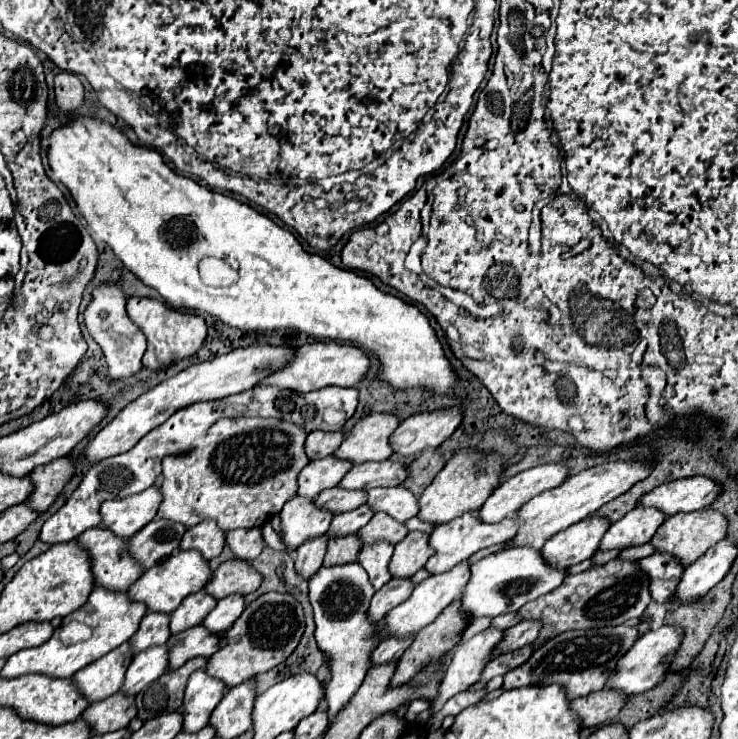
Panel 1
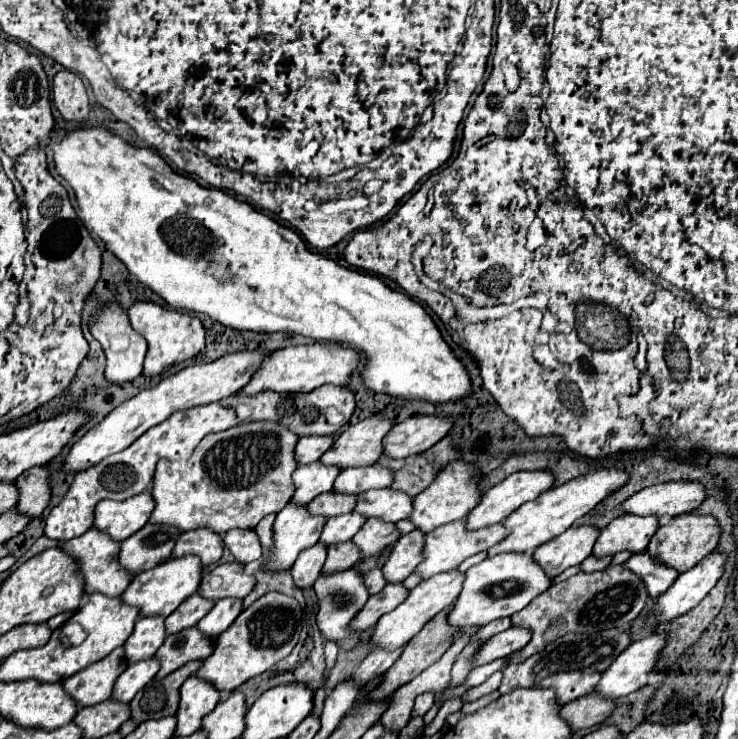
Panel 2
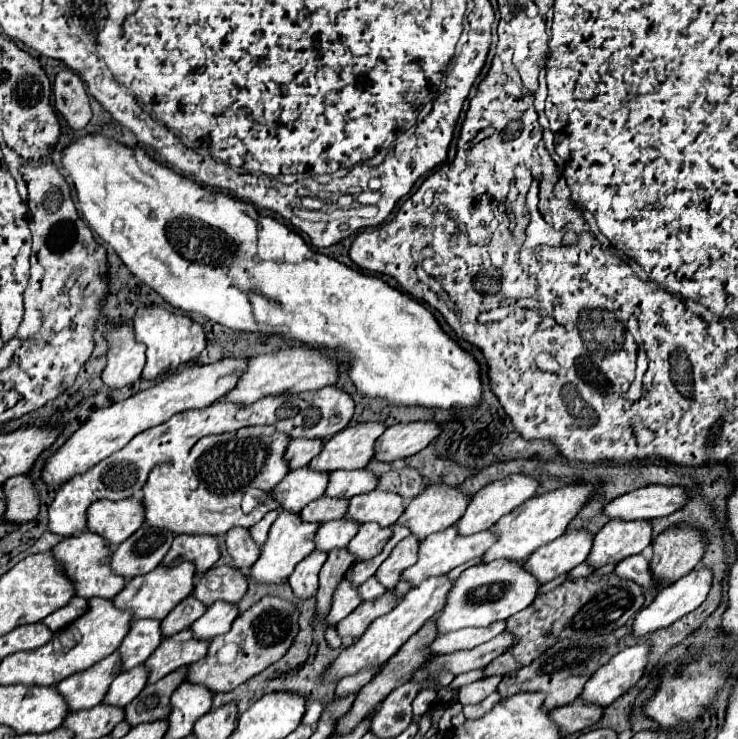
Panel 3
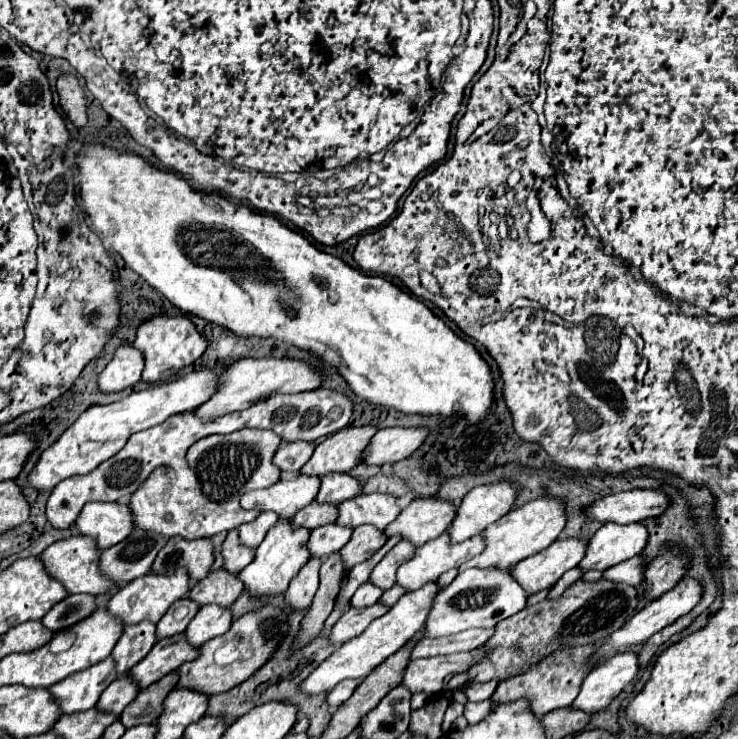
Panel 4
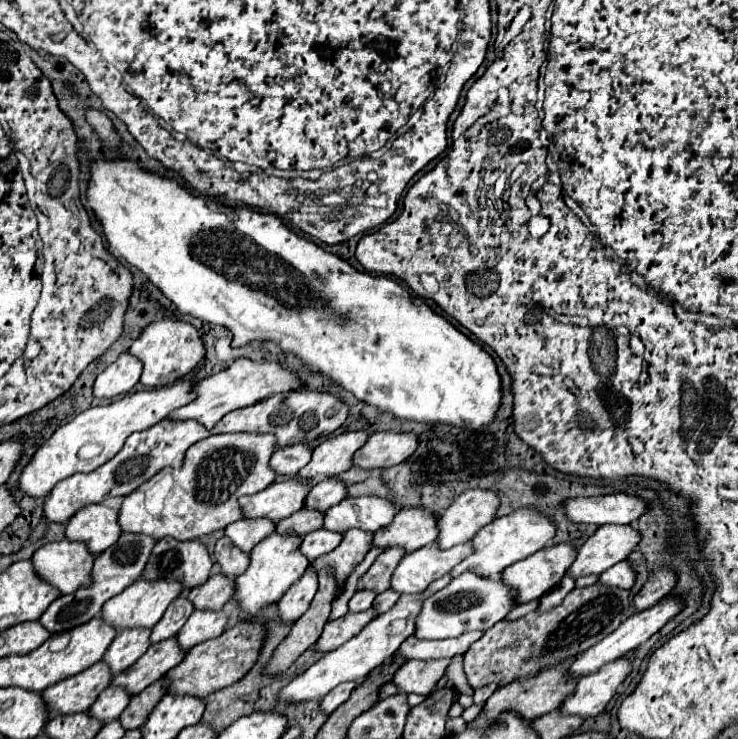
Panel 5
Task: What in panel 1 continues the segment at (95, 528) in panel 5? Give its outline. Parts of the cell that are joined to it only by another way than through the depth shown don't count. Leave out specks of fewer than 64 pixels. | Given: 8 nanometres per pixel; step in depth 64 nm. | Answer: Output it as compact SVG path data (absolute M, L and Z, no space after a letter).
M150 486L148 490L126 496L122 500L108 500L100 508L102 524L114 534L130 538L154 520L160 504L162 492L158 486Z

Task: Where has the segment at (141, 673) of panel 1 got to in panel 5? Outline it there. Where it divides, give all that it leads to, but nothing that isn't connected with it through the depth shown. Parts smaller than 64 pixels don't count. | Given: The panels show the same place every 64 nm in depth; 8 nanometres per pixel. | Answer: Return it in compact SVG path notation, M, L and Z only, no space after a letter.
M110 684L98 696L98 700L90 706L88 714L98 718L100 722L112 722L122 714L122 710L128 706L128 702L130 702L130 694L126 692L126 688Z

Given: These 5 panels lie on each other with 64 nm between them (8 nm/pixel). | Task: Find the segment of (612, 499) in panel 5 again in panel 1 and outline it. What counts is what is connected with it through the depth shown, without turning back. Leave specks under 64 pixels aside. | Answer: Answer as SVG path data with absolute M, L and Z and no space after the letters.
M690 476L658 486L640 498L640 506L654 506L666 516L708 508L722 492L722 484L710 476Z

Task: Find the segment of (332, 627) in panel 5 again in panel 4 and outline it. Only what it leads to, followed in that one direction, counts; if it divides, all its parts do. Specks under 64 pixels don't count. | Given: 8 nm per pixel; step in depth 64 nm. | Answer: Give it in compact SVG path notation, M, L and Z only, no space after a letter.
M376 602L374 606L368 606L368 608L350 608L348 612L342 614L342 618L332 628L332 632L328 636L330 642L332 644L344 644L344 642L352 640L354 636L360 636L372 620L386 614L388 610L390 608L384 606L382 602Z

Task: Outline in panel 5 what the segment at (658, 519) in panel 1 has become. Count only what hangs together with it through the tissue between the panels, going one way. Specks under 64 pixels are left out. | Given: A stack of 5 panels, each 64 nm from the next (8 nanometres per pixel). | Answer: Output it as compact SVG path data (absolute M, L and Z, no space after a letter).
M604 524L578 548L578 558L568 572L574 578L602 574L610 566L626 560L638 542L640 532L636 528Z

